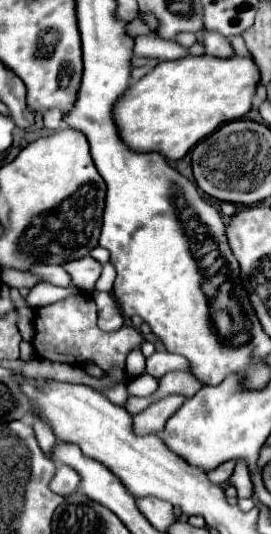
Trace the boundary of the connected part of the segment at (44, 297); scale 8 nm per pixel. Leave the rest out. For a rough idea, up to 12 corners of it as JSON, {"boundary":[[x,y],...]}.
{"boundary":[[37,283],[25,297],[33,309],[71,295],[73,289]]}

